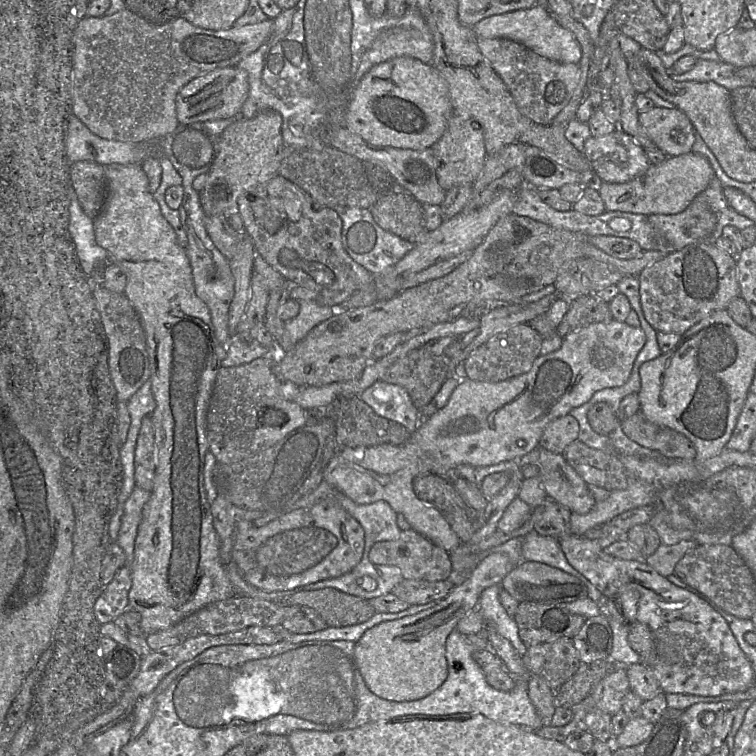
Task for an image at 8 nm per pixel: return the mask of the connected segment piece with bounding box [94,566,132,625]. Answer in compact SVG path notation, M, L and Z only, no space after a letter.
M124 566L103 590L94 604L94 613L101 625L113 622L126 608L130 608L128 593L131 583L130 567Z

